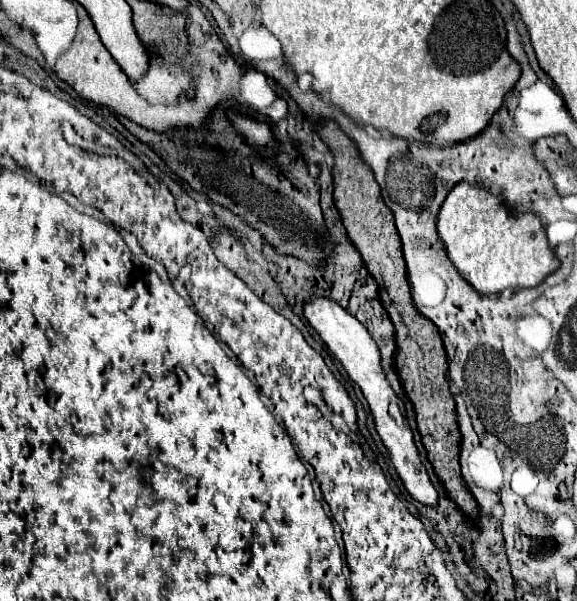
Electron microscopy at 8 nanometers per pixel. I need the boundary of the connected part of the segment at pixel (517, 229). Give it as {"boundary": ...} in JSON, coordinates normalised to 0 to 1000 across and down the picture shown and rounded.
{"boundary":[[[813,304],[785,311],[768,334],[757,358],[757,388],[785,444],[830,491],[858,491],[886,478],[931,478],[969,444],[969,434],[948,404],[945,381],[927,358],[893,358],[879,351],[868,328],[854,328]]]}

